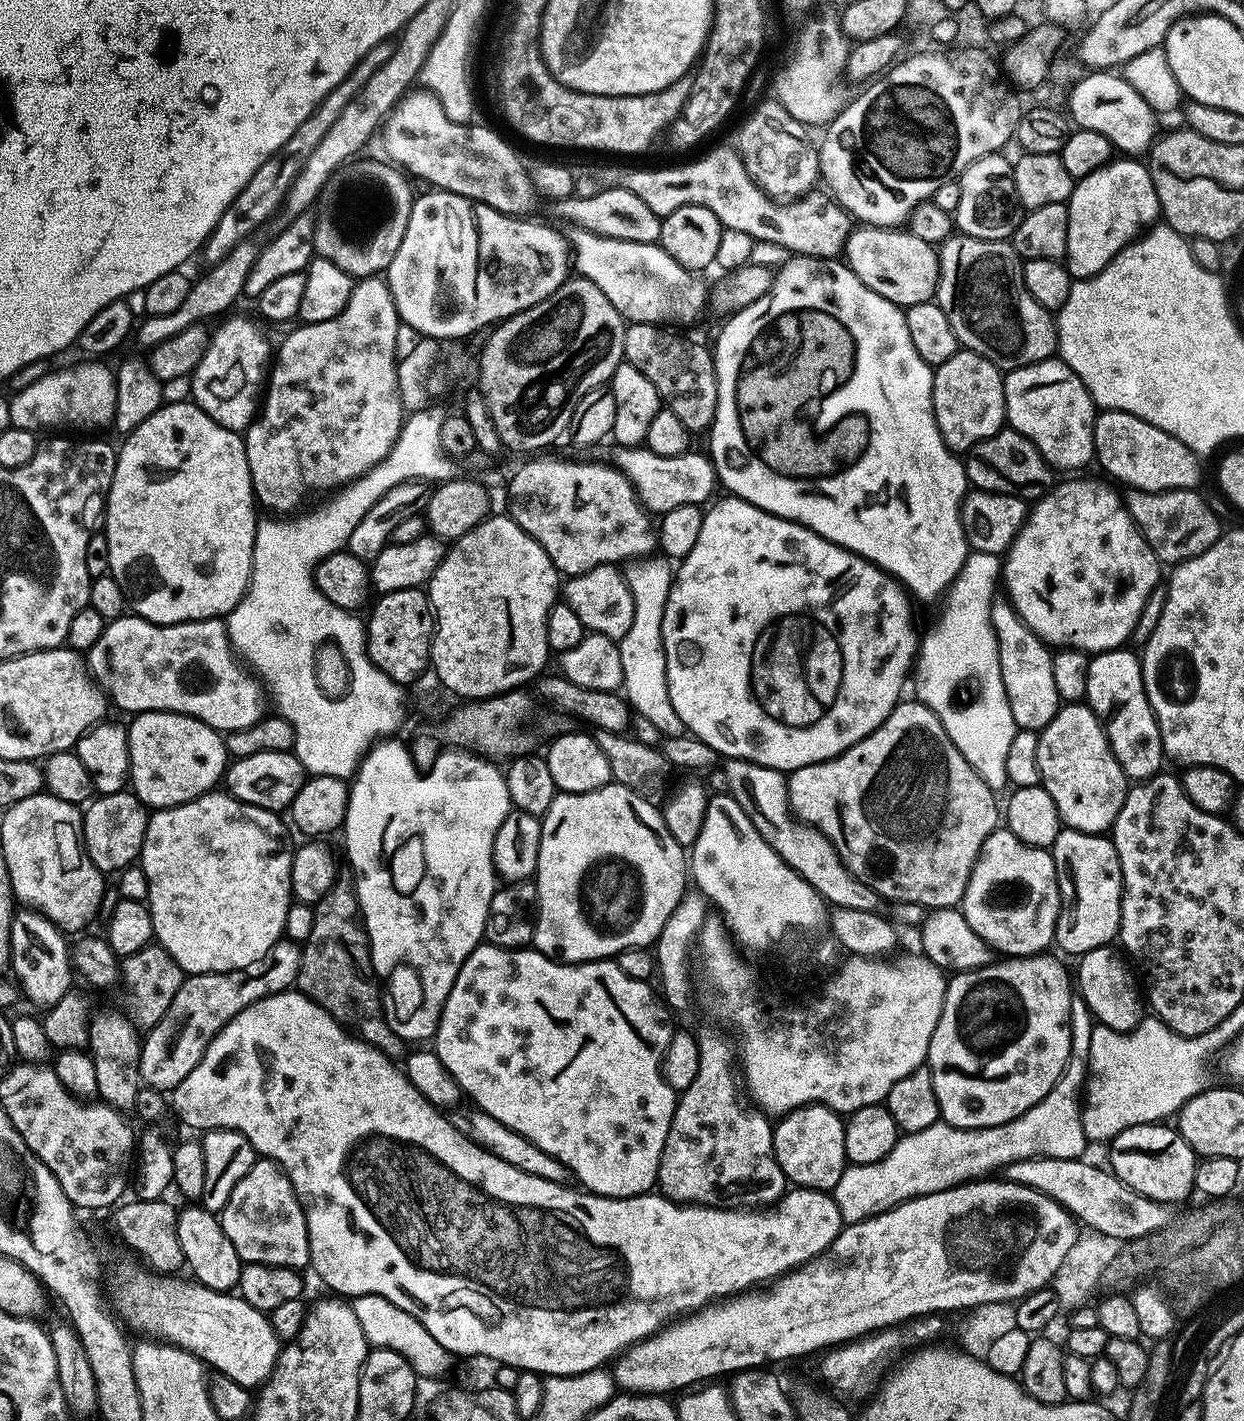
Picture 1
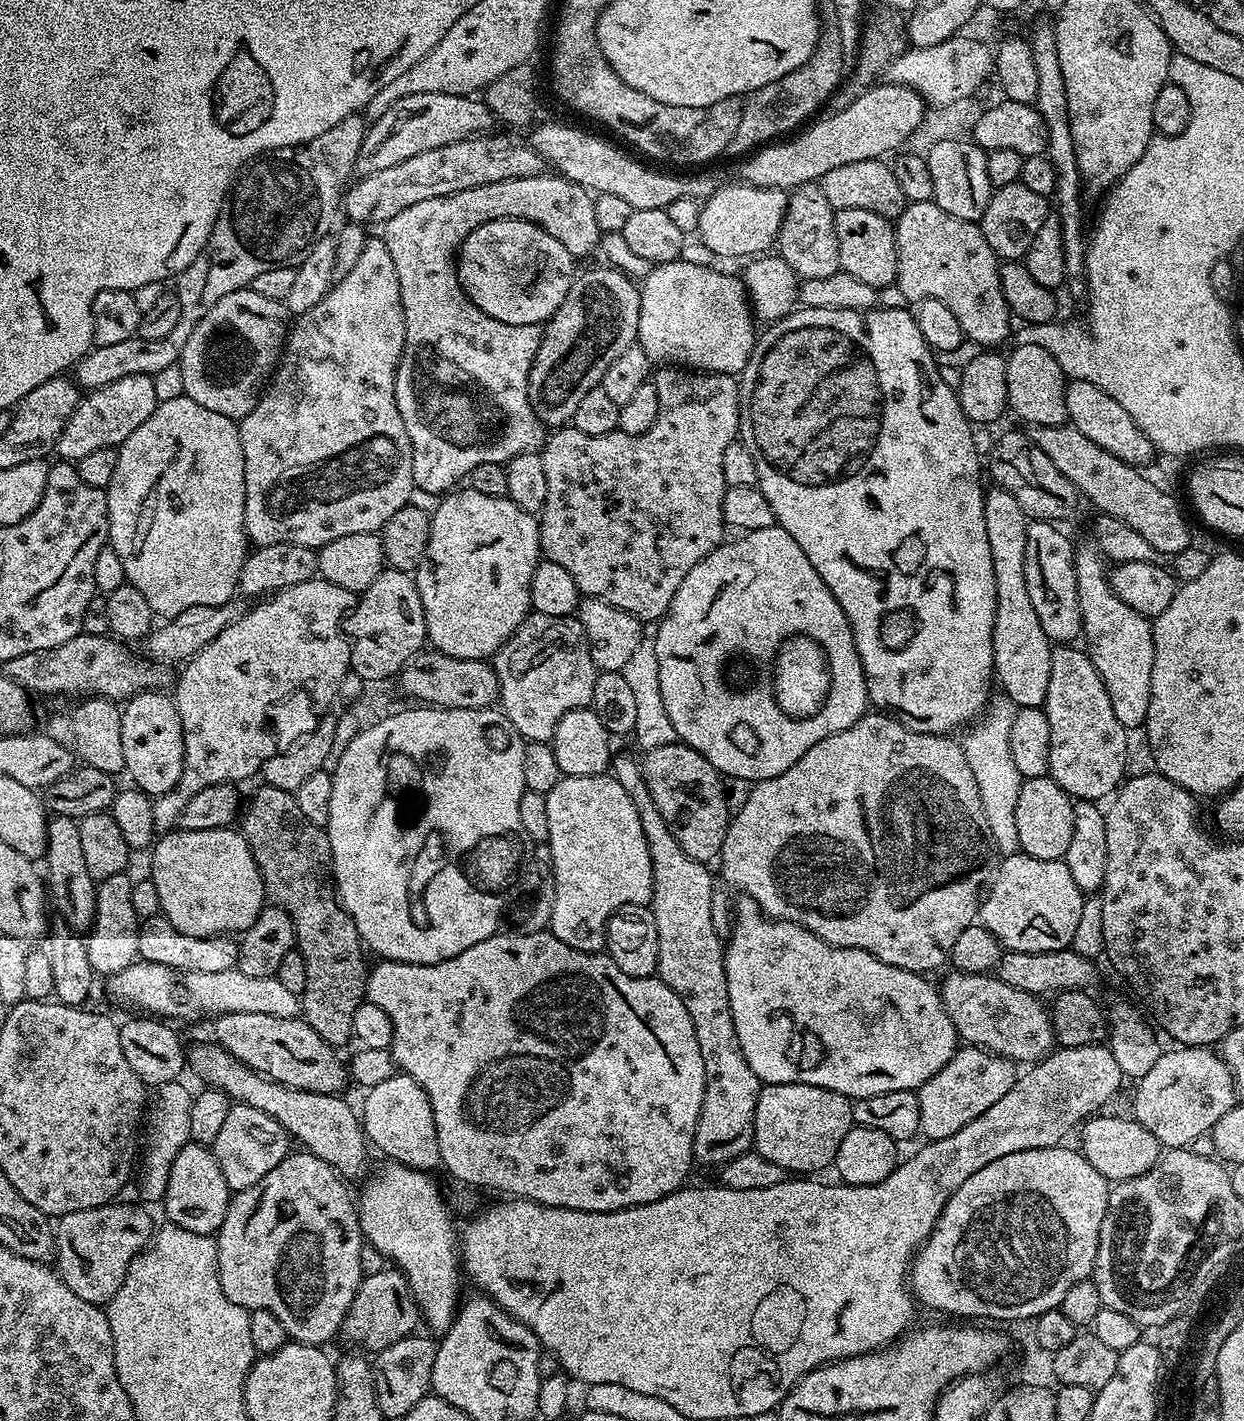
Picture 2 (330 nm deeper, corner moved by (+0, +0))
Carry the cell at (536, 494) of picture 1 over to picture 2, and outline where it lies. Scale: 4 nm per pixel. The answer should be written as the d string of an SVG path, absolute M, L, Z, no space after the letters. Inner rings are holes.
M660 366L655 369L654 383L658 390L658 418L646 434L626 434L619 430L610 434L582 434L582 430L571 426L561 426L545 439L540 457L542 470L546 470L546 502L538 514L540 525L540 551L543 559L558 562L574 578L574 586L578 586L581 597L593 596L610 602L610 606L618 606L618 610L626 610L626 614L634 614L642 622L656 622L666 614L674 594L678 594L678 586L682 586L682 578L706 558L719 544L725 543L726 525L722 514L724 491L728 489L726 474L722 474L722 457L726 454L726 446L737 443L740 430L740 386L735 376L727 376L721 372L703 370L685 370L680 366Z

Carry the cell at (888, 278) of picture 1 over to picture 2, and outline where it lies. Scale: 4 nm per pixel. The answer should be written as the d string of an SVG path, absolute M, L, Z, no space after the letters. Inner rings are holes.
M835 210L840 267L846 274L854 274L858 282L878 290L892 288L896 282L898 254L893 221L885 216L870 214L870 210Z

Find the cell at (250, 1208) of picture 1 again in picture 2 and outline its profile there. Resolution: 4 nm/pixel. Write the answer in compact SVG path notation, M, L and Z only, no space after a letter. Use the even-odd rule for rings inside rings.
M307 1150L296 1151L293 1151L282 1162L278 1162L278 1166L274 1166L274 1170L270 1170L270 1174L266 1174L266 1178L262 1178L262 1182L254 1182L254 1186L235 1193L229 1199L226 1218L222 1222L219 1232L215 1233L214 1236L216 1268L220 1271L222 1294L226 1294L226 1298L230 1298L230 1302L247 1308L249 1312L270 1310L270 1314L274 1314L274 1318L278 1318L278 1322L282 1322L282 1326L286 1326L289 1337L295 1343L324 1346L327 1345L327 1340L337 1339L342 1322L346 1318L346 1310L350 1310L350 1302L354 1302L354 1294L358 1294L358 1286L365 1275L361 1267L360 1257L366 1241L360 1235L360 1219L356 1213L357 1201L354 1199L353 1193L352 1196L348 1193L348 1188L344 1185L347 1183L342 1179L340 1173L326 1162L322 1162L322 1158L318 1158L312 1152Z

